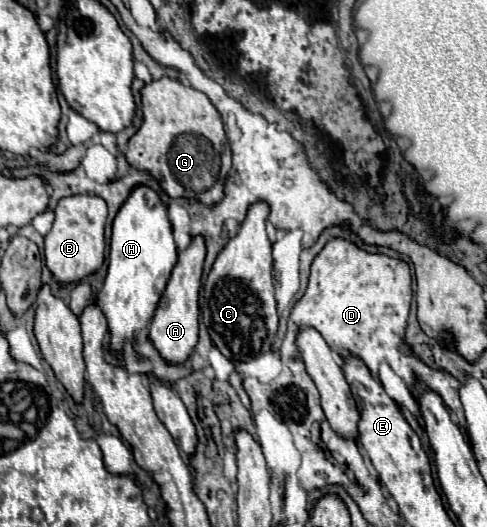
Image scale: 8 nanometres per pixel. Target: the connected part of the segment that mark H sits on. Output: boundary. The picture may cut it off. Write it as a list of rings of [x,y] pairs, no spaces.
[[[136,187],[114,219],[108,273],[96,295],[96,305],[108,321],[112,353],[122,353],[128,339],[136,339],[150,323],[174,265],[176,245],[166,207],[150,187]]]

